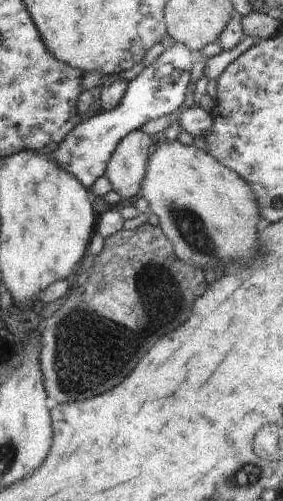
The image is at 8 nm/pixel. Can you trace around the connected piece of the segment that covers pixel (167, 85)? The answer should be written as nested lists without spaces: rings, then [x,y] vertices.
[[[183,43],[167,48],[153,64],[129,82],[122,104],[112,111],[98,110],[86,120],[82,120],[59,145],[49,158],[75,175],[88,189],[99,176],[105,175],[112,154],[119,143],[130,133],[141,128],[145,122],[167,116],[181,108],[187,98],[187,86],[191,78],[193,58],[191,49]]]

